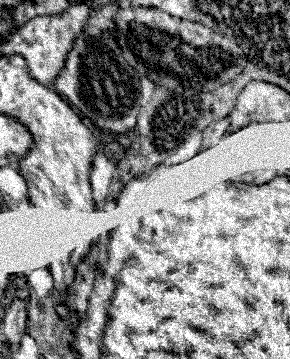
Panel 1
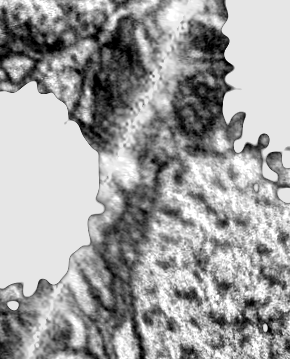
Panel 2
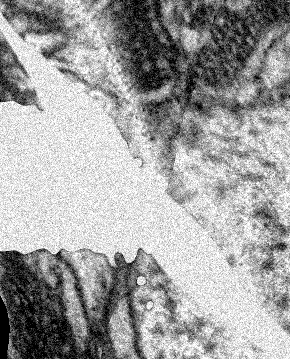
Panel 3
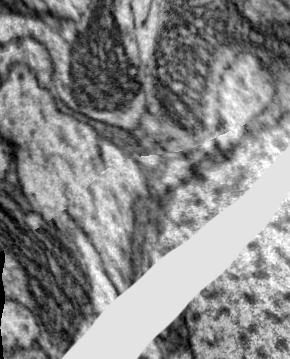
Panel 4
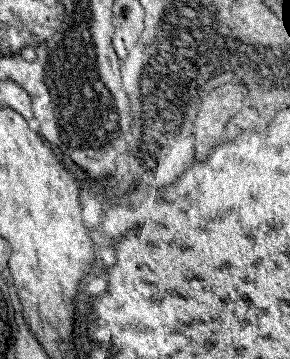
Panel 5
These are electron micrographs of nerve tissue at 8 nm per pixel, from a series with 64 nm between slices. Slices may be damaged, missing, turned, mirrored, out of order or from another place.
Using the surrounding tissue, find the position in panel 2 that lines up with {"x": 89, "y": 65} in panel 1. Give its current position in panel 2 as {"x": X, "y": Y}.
{"x": 108, "y": 86}

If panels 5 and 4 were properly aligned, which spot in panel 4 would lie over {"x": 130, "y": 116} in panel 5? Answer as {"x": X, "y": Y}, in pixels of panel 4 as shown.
{"x": 150, "y": 81}

